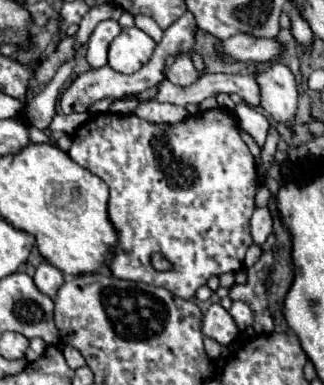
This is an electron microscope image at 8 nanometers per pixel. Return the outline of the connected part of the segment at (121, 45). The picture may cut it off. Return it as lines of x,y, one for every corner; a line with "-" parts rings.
123,28
109,46
109,66
121,74
133,74
149,62
155,40
139,28

